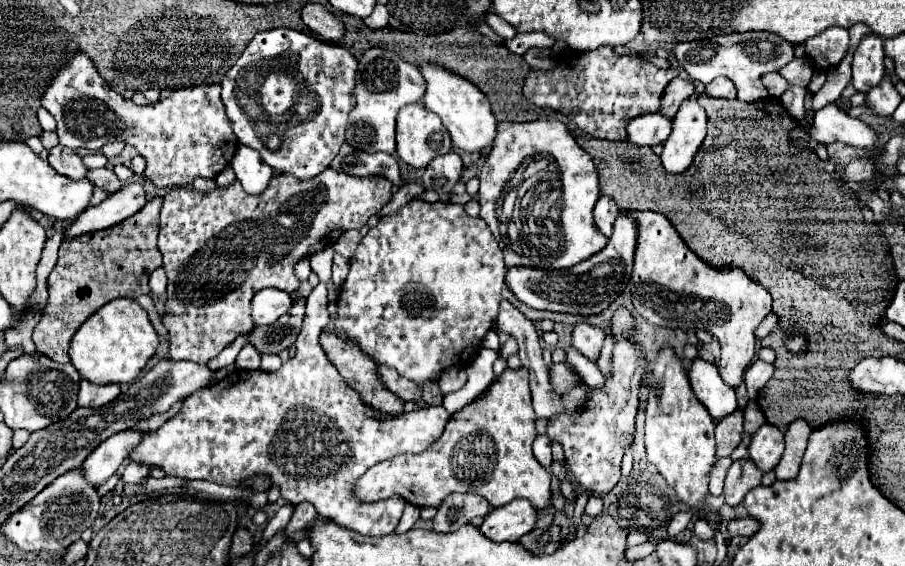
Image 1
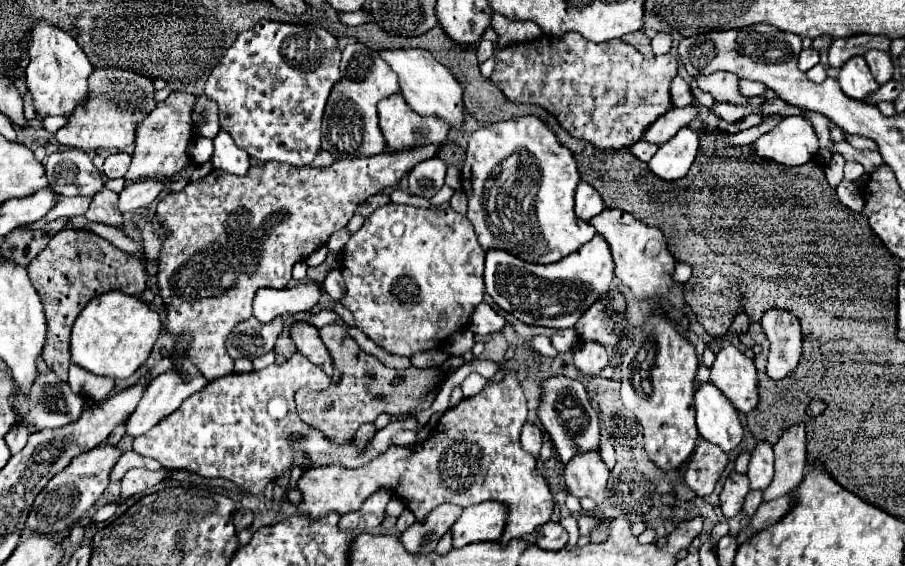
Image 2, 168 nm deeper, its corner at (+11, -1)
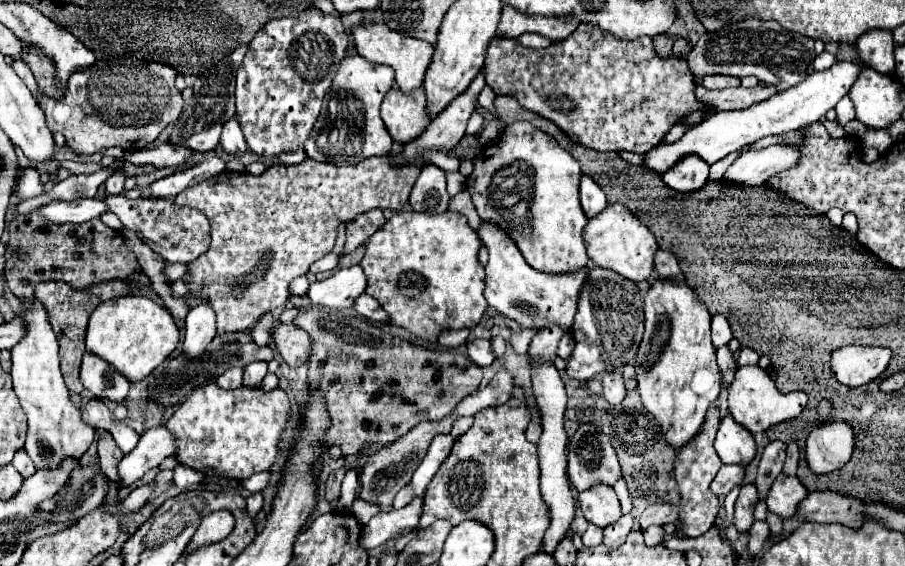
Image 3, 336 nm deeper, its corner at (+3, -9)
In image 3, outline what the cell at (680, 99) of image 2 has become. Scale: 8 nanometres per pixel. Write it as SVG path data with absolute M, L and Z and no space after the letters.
M702 85L696 87L696 97L702 103L708 103L716 107L718 111L732 111L732 109L746 109L758 101L764 101L768 97L776 95L774 85L758 85L754 89L736 87L736 89L722 89L722 91L708 91L702 89Z

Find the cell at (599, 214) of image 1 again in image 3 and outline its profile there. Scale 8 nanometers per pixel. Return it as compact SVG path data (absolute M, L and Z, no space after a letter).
M582 175L580 179L580 203L586 217L596 217L608 205L602 189L586 175Z

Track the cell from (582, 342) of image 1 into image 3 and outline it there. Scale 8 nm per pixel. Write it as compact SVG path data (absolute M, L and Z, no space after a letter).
M604 373L602 377L602 383L604 383L604 399L610 403L610 405L618 405L624 401L626 397L626 387L624 387L624 379L620 373Z

